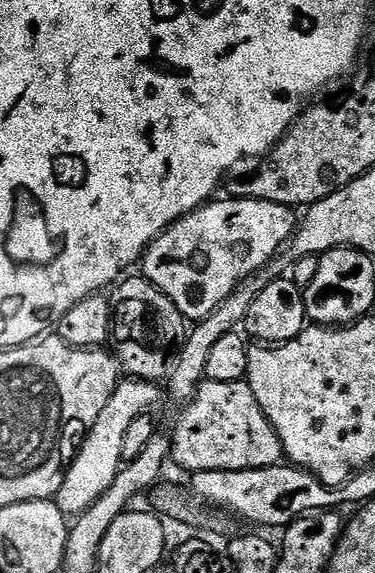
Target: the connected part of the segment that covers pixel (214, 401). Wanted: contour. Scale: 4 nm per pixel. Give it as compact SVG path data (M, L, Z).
M203 380L195 397L183 406L176 426L170 429L172 439L171 460L177 461L189 474L202 471L242 471L243 469L261 469L281 464L284 448L274 431L274 427L266 419L262 407L258 407L258 399L254 399L254 391L250 391L247 380L234 383L218 383Z

